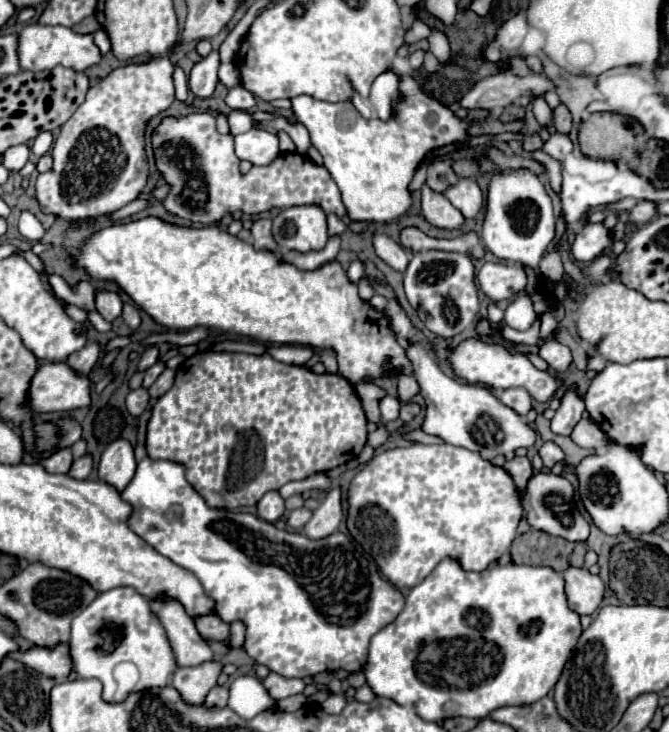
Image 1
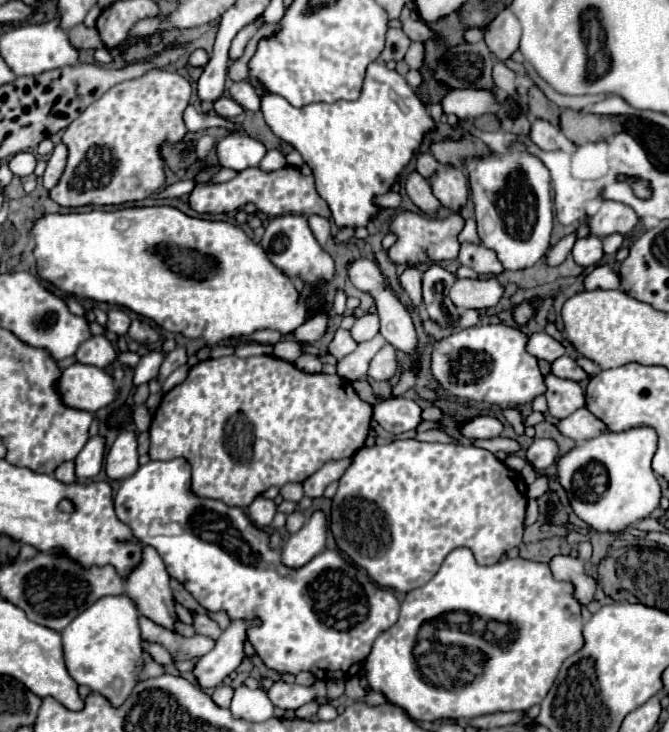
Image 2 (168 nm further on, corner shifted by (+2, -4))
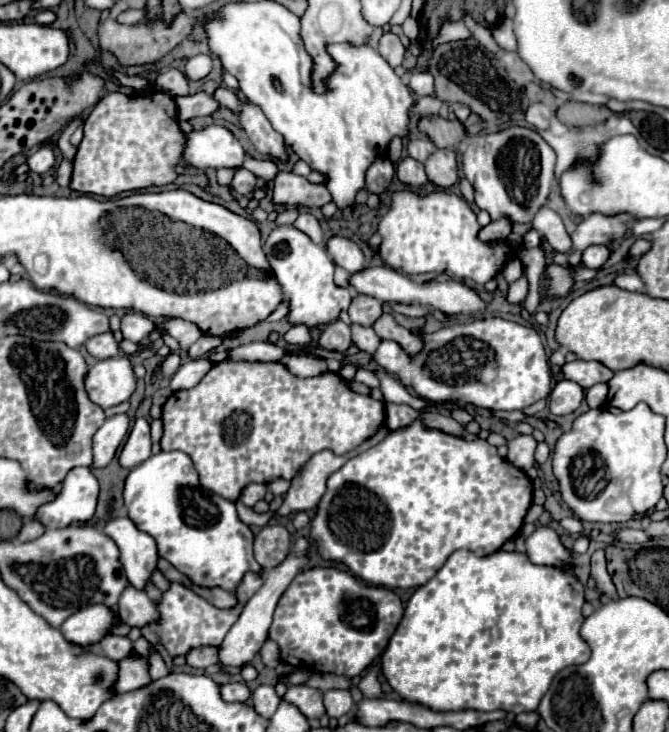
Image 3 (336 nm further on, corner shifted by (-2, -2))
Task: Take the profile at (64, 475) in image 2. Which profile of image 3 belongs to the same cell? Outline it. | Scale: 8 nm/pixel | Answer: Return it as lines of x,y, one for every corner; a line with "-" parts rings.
75,467
61,483
59,493
53,501
37,509
35,519
47,529
65,529
79,523
89,523
97,509
99,481
91,469

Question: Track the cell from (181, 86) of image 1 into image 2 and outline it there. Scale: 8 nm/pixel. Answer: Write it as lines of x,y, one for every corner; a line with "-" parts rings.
189,103
189,105
185,107
185,111
183,111
183,121
185,121
185,127
187,127
189,131
201,131
201,129
207,129
207,127
225,127
225,129
229,129
229,131
233,131
233,133
245,133
243,127
239,127
237,123
233,123
233,121
221,117
221,115
201,117
191,103

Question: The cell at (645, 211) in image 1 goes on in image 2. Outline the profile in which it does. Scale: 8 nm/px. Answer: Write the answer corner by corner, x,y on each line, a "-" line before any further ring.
603,201
603,207
593,215
593,219
589,221
589,227
593,235
607,237
611,233
625,235
633,231
637,223
639,223
639,217
629,205
617,203
617,201

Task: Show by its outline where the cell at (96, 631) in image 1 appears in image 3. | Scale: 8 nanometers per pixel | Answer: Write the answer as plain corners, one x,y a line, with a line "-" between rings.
105,605
85,607
73,613
69,619
63,621
59,631
65,635
67,641
77,643
81,647
97,645
105,633
109,633
113,625
113,611

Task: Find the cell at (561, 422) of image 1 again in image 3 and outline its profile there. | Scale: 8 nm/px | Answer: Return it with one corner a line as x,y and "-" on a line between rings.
559,381
549,395
549,409
553,415
569,415
579,409
581,401
585,399
583,387
573,381

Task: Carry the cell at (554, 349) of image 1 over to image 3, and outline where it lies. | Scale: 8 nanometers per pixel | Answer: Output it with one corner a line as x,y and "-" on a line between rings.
575,359
571,363
565,363
563,373
565,373
565,379
579,383
583,389
593,387
595,383
607,383
613,377
613,371
607,369
603,363
583,361
583,359

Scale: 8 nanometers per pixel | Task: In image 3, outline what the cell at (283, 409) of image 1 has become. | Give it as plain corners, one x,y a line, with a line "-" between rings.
221,361
187,391
175,391
163,405
165,433
161,439
163,451
183,451
191,457
201,485
229,501
237,501
241,489
249,483
269,483
273,479
293,479
297,467
315,455
329,449
335,455
345,455
373,437
385,425
385,403
371,395
359,395
335,373
327,371
317,377
301,379
287,371
281,363
233,363

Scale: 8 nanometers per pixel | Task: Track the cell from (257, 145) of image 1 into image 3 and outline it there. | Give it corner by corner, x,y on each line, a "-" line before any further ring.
209,125
185,135
183,161
197,169
239,167
245,161
245,149
231,131
219,125

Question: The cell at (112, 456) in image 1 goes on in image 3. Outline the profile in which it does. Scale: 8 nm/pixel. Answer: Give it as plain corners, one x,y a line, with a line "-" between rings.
139,417
129,433
129,439
121,451
119,463
123,467
135,467
137,463
143,463
151,455
151,433
149,433
149,421
145,417

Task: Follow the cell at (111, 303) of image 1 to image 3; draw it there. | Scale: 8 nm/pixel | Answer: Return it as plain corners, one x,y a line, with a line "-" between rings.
127,313
121,319
121,333
127,341
133,343
141,343
145,337
149,337
153,333
157,325
143,313

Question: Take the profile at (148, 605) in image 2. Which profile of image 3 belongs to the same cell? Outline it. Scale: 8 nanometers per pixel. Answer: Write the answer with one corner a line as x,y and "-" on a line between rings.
109,511
109,517
105,521
103,533
109,535
119,551
121,551
121,563
127,573
127,579
133,587
141,587
149,581
151,571
157,569
157,543
155,539
137,529
137,525
125,515
115,515

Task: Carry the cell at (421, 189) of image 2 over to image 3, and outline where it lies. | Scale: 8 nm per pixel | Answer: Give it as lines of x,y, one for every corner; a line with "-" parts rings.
405,157
397,163
397,179
405,185
425,185
427,183
427,175
423,169
423,163
415,161
413,157

